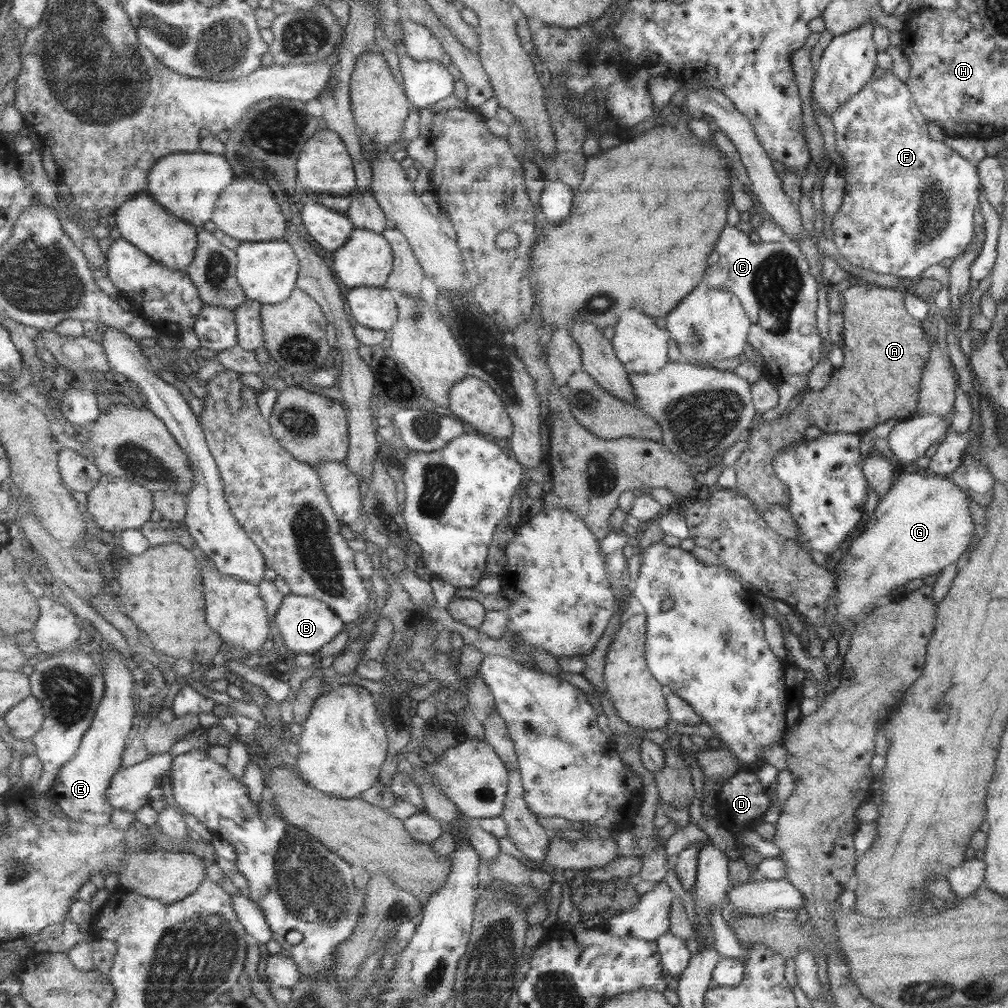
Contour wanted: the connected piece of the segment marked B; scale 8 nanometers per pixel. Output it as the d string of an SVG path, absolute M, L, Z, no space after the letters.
M293 593L285 596L283 606L277 613L276 621L287 646L292 652L316 656L319 655L321 648L329 645L330 642L345 632L344 629L347 624L326 602L322 602L318 598Z

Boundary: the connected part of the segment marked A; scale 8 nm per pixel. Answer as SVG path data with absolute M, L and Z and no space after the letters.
M857 281L853 282L842 294L844 294L844 305L840 312L844 317L845 342L842 367L834 368L830 382L823 390L807 390L802 393L802 402L791 411L786 411L780 418L770 422L764 422L763 419L758 418L746 434L750 445L734 464L736 472L734 490L750 497L760 513L772 503L778 503L785 508L790 504L788 486L776 476L772 462L778 451L804 440L804 432L809 426L817 426L822 432L827 433L860 433L862 430L871 430L878 424L884 424L886 420L893 418L901 421L917 414L921 378L930 358L934 339L924 332L921 321L906 310L903 288L882 288Z

